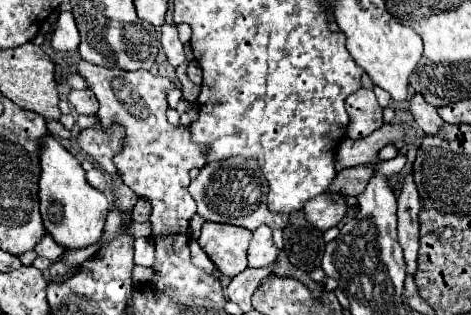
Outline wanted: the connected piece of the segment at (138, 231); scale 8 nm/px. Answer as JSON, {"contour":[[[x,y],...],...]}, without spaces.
{"contour":[[[133,222],[128,228],[127,232],[134,236],[136,239],[139,237],[150,237],[151,224],[149,222]]]}

